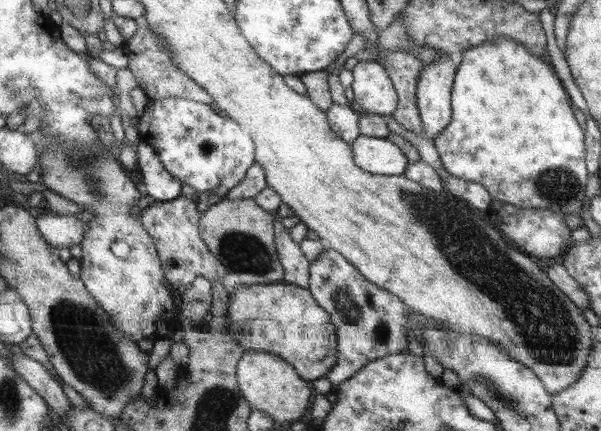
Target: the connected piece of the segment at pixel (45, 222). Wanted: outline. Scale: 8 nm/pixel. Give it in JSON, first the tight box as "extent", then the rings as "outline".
{"extent":[36,215,87,248],"outline":[[[39,215],[36,220],[41,235],[49,245],[57,248],[79,244],[87,230],[86,215]]]}

